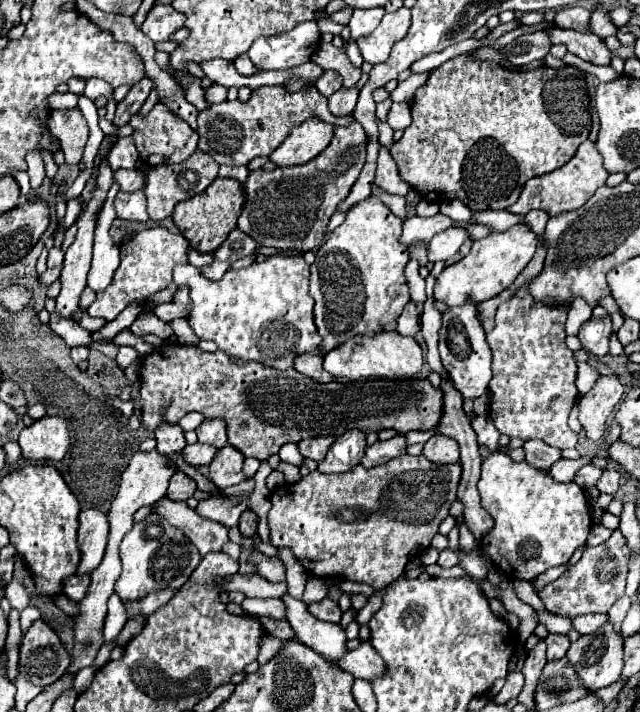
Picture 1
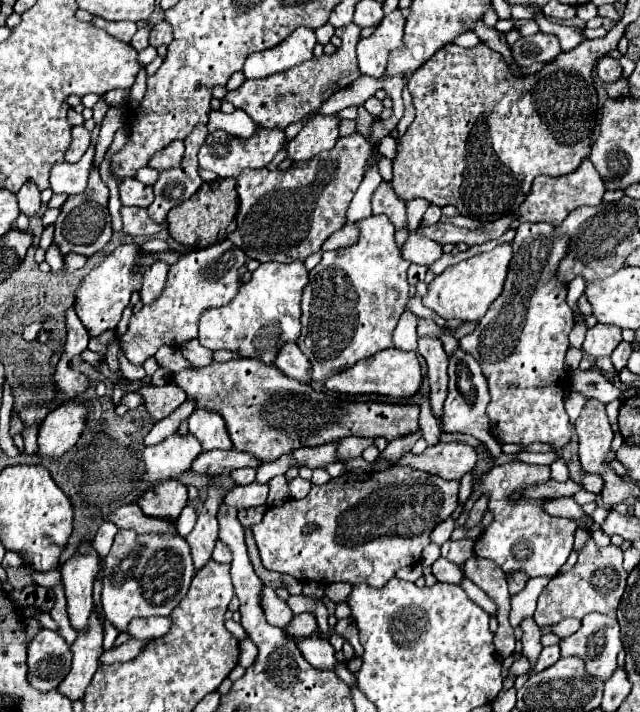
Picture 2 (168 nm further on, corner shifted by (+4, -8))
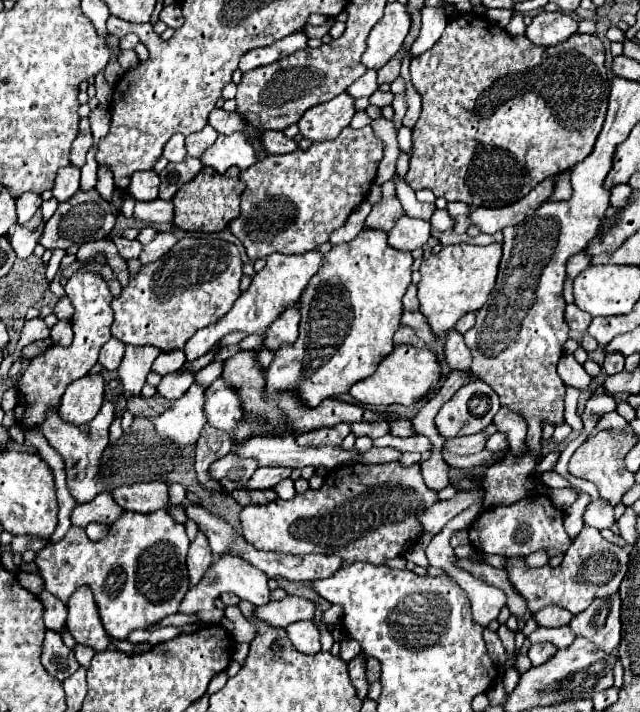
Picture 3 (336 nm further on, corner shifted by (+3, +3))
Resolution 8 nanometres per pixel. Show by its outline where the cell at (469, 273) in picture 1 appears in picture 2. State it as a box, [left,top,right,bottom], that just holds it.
[422,244,512,322]

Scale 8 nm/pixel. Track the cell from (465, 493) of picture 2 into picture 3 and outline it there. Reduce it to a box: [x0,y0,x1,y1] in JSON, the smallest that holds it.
[485,433,509,451]

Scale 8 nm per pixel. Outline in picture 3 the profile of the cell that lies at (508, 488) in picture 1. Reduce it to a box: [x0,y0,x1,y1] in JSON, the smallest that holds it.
[469,497,573,557]

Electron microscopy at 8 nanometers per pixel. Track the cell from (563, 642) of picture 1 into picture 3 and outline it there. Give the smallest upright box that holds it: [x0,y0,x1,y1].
[529,643,557,667]

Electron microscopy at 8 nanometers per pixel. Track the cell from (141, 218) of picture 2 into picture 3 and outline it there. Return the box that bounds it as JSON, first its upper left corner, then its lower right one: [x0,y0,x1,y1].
[133,199,173,223]

